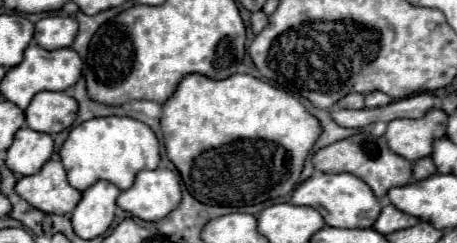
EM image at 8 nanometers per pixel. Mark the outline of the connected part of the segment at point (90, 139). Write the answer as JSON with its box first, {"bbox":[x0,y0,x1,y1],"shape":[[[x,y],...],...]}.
{"bbox":[60,117,160,191],"shape":[[[130,117],[90,119],[70,131],[68,139],[60,149],[60,159],[74,189],[86,191],[96,181],[106,179],[124,191],[126,187],[132,187],[134,175],[138,171],[158,167],[160,143],[154,131],[142,121]]]}

